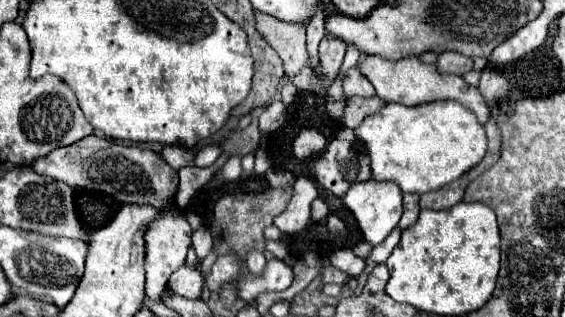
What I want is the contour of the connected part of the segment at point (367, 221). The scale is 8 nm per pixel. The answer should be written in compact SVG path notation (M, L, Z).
M366 180L366 182L356 182L344 196L344 204L350 208L350 212L356 216L358 226L364 234L364 238L376 246L380 244L400 222L402 216L402 192L396 188L392 182L376 182L376 180Z

